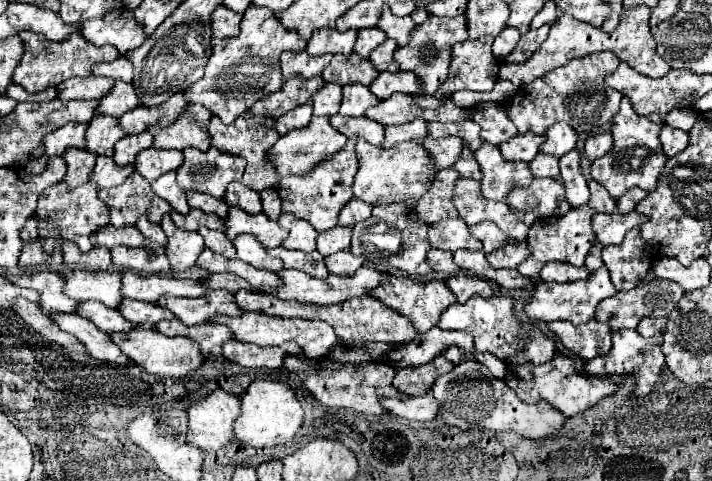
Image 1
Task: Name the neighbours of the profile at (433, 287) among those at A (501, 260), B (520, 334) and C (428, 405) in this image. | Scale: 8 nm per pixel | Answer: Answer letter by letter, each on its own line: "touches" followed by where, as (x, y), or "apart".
A: apart
B: touches (443, 311)
C: apart

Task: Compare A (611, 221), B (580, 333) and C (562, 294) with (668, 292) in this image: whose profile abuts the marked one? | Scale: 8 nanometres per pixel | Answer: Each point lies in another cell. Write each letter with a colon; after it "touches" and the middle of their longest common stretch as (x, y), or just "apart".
A: apart
B: touches (604, 323)
C: touches (600, 301)

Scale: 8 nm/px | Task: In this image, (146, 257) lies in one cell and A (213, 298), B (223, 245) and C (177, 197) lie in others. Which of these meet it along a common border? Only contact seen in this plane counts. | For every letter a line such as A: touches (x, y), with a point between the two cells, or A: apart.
A: apart
B: apart
C: apart

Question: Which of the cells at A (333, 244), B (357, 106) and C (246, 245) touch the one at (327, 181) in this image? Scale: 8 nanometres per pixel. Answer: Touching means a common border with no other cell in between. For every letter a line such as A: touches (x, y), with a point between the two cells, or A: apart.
A: touches (328, 229)
B: apart
C: apart

